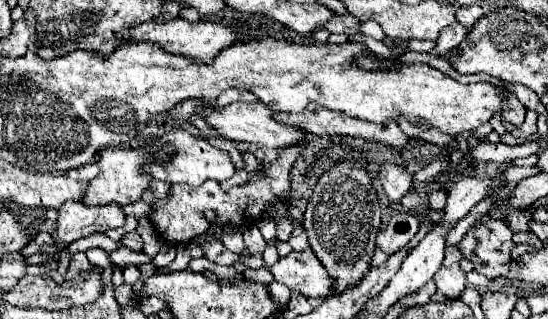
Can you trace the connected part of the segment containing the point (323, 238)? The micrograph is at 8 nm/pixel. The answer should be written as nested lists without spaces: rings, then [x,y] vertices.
[[[338,159],[322,177],[318,177],[304,213],[304,229],[310,247],[330,275],[336,277],[332,293],[342,293],[352,287],[370,269],[370,259],[376,249],[374,239],[382,225],[380,199],[372,177],[360,167],[362,165],[354,159]]]

